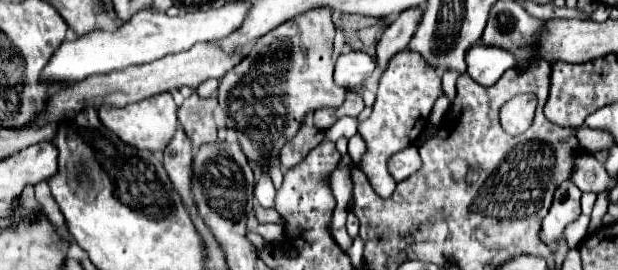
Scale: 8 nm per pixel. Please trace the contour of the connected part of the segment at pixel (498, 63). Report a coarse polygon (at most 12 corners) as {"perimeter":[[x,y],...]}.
{"perimeter":[[471,45],[467,73],[493,85],[515,57],[497,47]]}

